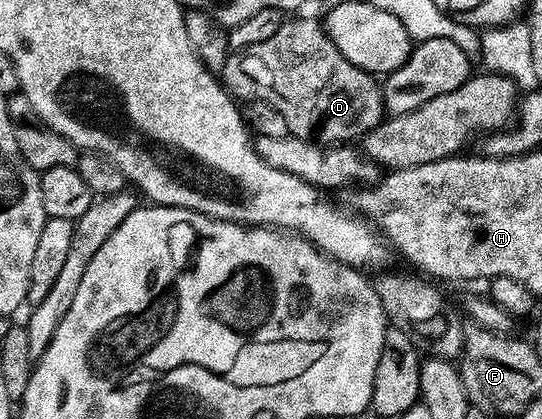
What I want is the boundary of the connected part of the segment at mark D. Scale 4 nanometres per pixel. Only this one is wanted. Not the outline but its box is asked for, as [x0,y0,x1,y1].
[221,18,385,144]

